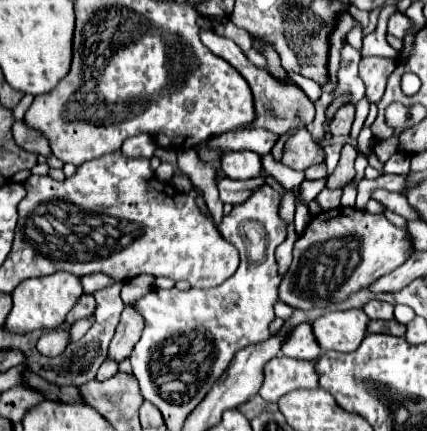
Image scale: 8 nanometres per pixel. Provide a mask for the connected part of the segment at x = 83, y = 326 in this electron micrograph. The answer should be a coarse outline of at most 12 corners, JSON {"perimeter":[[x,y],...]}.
{"perimeter":[[95,317],[79,319],[71,325],[71,341],[85,335]]}

